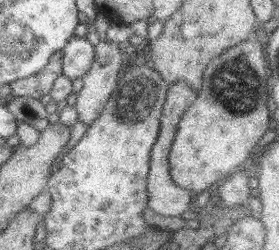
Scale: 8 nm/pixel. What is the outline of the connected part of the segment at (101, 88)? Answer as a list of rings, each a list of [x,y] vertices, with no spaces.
[[[107,39],[94,46],[95,56],[90,69],[82,77],[84,87],[77,94],[74,105],[78,121],[90,125],[102,113],[104,106],[116,90],[122,68],[123,46]]]

